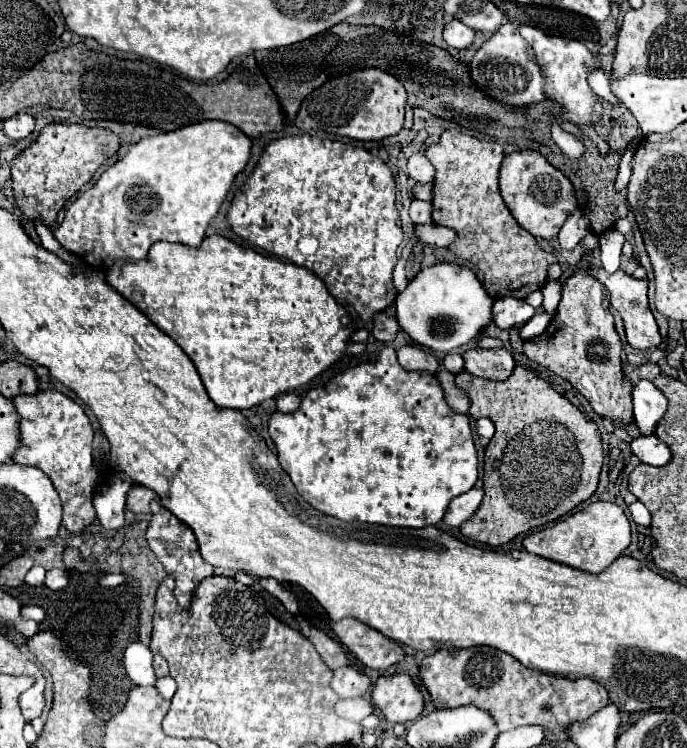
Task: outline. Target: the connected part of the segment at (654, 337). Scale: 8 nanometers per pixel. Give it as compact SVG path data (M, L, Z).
M598 270L596 272L596 278L600 282L604 282L604 286L608 288L610 292L610 304L618 310L618 314L622 316L624 320L624 326L626 326L626 340L632 348L636 350L648 350L648 348L656 348L660 344L660 332L658 332L658 326L656 326L656 320L648 308L648 298L646 298L646 292L648 292L648 278L642 278L642 280L636 280L624 272L614 272L614 274L608 274L606 270Z

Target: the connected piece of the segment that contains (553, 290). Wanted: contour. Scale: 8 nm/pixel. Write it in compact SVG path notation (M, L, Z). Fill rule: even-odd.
M556 280L556 282L546 282L544 288L542 288L542 294L544 294L544 304L542 304L542 310L548 314L554 314L556 312L556 306L558 306L558 300L560 300L560 288L562 288L562 282Z

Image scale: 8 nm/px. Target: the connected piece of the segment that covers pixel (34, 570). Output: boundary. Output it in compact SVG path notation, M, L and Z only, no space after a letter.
M32 566L28 570L24 582L30 584L30 586L40 586L40 584L44 584L44 574L46 574L46 570L42 566Z

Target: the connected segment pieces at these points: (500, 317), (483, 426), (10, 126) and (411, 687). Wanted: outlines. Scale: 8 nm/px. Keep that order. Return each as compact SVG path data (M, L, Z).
M498 298L494 302L494 324L502 330L526 324L532 314L532 308L516 298Z
M480 418L480 420L476 422L476 432L478 432L478 436L490 440L490 438L494 436L494 424L492 424L488 418Z
M20 112L4 122L4 132L12 140L22 140L22 138L30 136L32 130L34 130L34 116L26 114L26 112Z
M408 674L380 676L372 688L372 704L390 724L416 720L424 708L424 700Z

